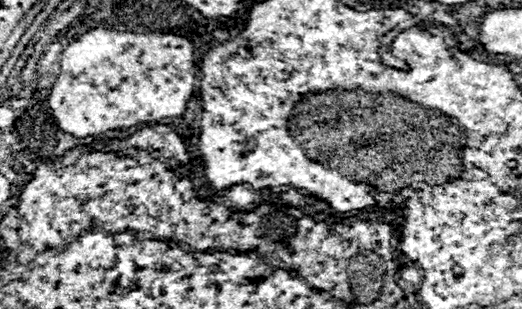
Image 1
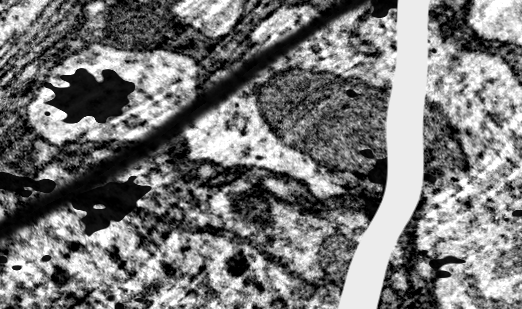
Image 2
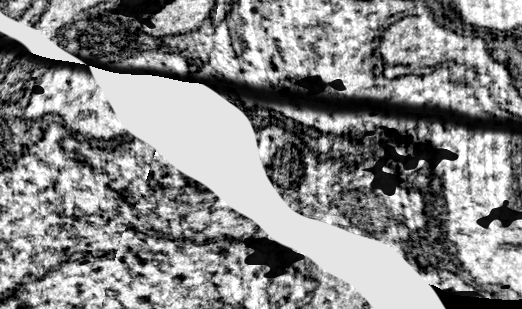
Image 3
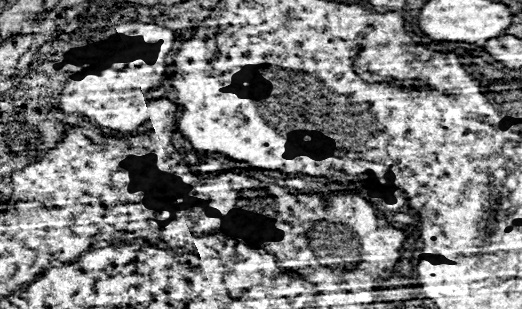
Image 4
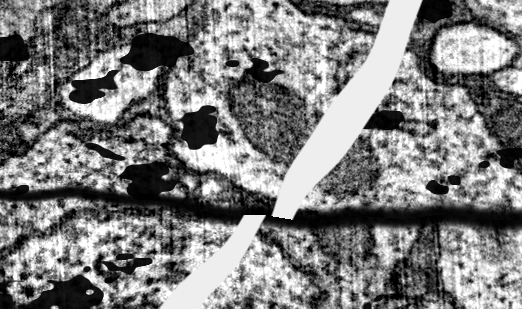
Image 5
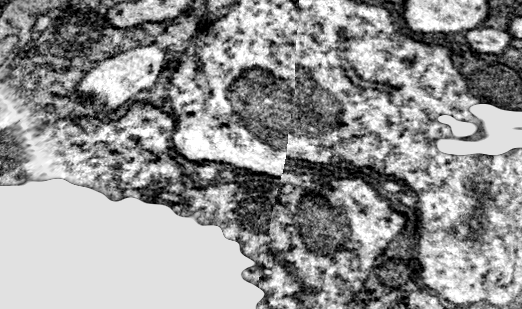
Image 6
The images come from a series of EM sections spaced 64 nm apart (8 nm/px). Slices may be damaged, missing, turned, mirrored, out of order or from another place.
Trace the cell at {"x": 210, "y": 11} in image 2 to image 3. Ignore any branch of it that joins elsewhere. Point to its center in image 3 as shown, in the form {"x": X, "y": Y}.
{"x": 187, "y": 12}

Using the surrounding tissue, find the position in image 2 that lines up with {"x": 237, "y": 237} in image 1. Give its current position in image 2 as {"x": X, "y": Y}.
{"x": 215, "y": 218}

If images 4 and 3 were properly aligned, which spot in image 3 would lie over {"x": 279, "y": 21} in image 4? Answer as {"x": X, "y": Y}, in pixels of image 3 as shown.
{"x": 291, "y": 20}

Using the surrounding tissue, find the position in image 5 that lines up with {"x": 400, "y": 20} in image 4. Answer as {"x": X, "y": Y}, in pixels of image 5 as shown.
{"x": 417, "y": 56}

